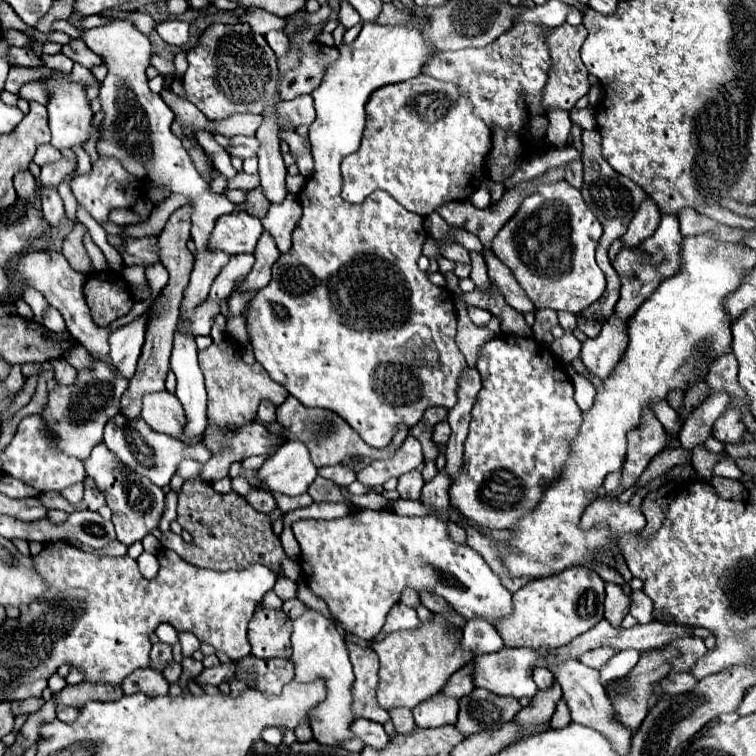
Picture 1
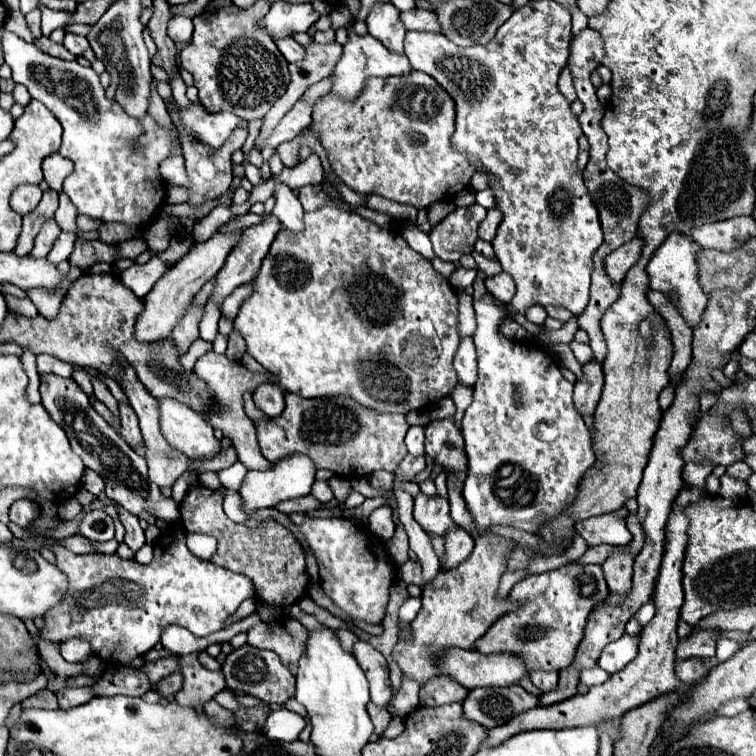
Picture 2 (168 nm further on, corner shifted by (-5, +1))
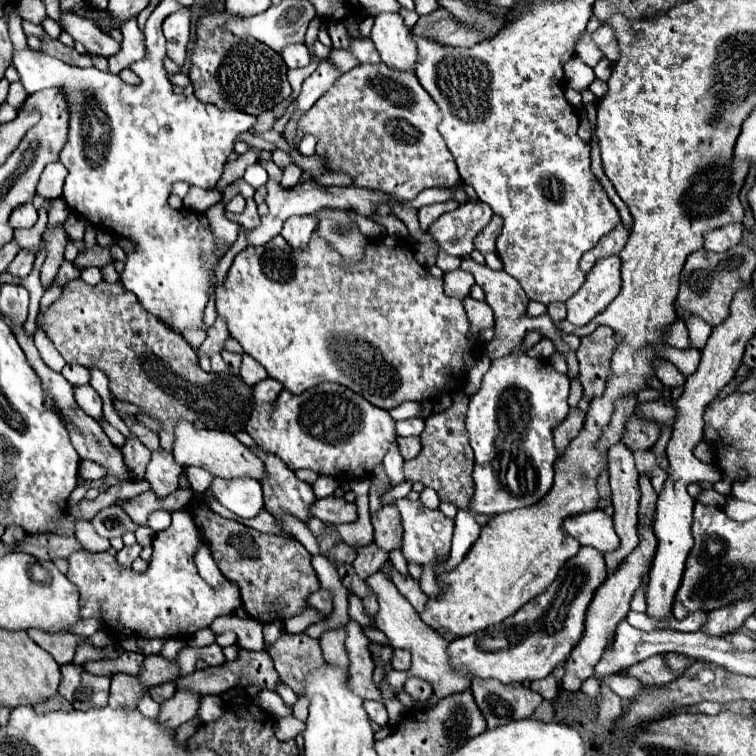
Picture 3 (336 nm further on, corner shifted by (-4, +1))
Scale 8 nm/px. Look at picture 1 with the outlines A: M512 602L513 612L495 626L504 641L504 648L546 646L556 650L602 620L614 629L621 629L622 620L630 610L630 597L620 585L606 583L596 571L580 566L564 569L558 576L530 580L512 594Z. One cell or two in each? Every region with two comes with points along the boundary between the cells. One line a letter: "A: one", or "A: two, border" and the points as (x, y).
A: two, border (606, 583), (604, 585), (602, 604), (603, 617), (605, 619)

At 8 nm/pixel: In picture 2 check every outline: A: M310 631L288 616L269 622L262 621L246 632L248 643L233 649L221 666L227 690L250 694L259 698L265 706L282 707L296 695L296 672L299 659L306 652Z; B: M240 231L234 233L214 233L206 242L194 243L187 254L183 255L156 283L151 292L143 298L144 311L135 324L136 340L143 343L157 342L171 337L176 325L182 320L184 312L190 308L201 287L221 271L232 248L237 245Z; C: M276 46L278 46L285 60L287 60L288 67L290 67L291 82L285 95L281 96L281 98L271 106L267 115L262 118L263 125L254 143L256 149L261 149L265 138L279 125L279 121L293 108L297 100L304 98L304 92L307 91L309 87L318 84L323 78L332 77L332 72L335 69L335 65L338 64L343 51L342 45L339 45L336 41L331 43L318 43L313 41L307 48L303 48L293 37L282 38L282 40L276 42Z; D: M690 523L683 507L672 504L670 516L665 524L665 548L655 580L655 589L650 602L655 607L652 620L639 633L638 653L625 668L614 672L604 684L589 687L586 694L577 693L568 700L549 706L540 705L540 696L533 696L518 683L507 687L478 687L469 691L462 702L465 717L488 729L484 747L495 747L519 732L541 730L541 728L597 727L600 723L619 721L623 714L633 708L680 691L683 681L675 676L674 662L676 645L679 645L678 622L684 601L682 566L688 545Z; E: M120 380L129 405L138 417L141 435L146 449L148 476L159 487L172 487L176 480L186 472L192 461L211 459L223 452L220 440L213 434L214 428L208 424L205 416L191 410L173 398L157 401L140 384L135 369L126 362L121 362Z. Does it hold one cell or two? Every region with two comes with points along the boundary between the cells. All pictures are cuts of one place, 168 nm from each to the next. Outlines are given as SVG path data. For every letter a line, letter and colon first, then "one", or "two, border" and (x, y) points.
A: two, border (248, 643), (274, 651), (278, 655), (279, 660), (294, 676)
B: one
C: two, border (306, 48), (303, 59), (288, 63)
D: two, border (539, 705), (531, 707), (504, 723), (488, 729)
E: two, border (158, 401), (156, 406), (159, 412), (159, 426), (164, 439), (191, 461)

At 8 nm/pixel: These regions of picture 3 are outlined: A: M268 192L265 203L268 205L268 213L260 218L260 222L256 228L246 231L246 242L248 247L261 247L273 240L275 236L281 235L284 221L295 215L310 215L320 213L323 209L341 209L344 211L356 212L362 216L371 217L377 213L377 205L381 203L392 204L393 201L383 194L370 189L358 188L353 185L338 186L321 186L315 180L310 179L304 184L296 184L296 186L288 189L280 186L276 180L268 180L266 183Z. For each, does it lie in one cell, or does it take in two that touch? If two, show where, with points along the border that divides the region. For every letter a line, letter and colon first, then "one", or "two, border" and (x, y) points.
A: one

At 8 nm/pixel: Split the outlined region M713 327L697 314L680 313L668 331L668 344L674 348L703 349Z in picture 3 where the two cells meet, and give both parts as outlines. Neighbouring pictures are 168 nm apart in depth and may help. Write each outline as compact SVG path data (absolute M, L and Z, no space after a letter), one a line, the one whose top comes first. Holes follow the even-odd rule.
M680 313L678 314L679 320L683 320L686 328L688 329L691 347L703 349L712 335L713 327L704 321L702 317L697 314Z
M679 318L674 322L668 331L668 344L674 348L691 348L690 336L688 329L683 320Z

